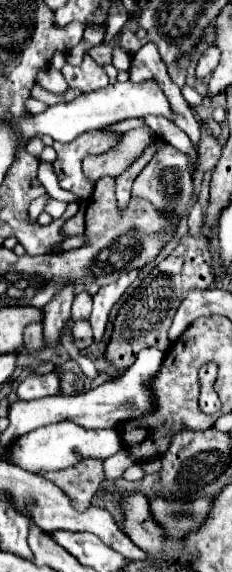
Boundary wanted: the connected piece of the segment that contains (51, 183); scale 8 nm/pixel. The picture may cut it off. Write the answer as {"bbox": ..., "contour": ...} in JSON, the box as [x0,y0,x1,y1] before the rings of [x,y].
{"bbox":[38,162,82,206],"contour":[[[39,162],[38,180],[42,182],[42,186],[46,189],[47,194],[57,200],[64,200],[64,202],[76,202],[82,206],[82,200],[78,196],[74,196],[72,192],[64,192],[58,184],[58,178],[52,170],[52,163]]]}

